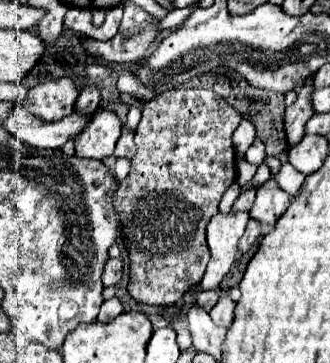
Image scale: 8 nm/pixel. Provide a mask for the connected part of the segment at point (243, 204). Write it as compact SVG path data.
M254 190L242 192L242 196L238 196L238 200L234 202L234 206L232 206L230 212L232 212L232 214L236 214L236 212L248 212L252 202L254 202Z

